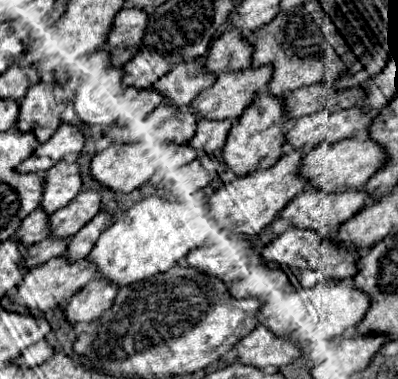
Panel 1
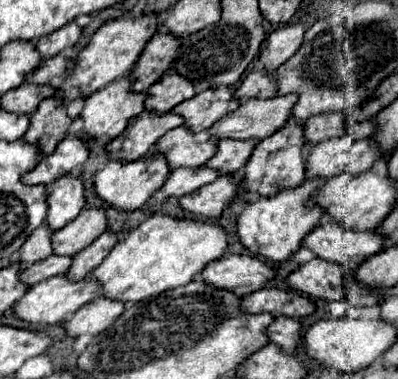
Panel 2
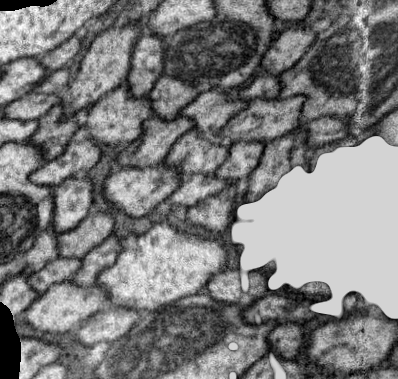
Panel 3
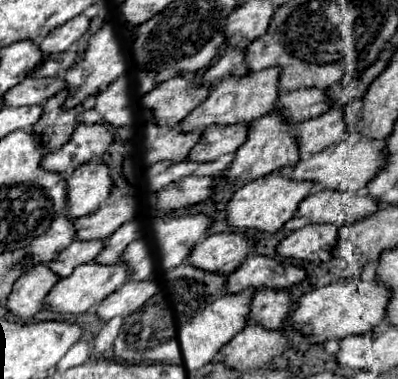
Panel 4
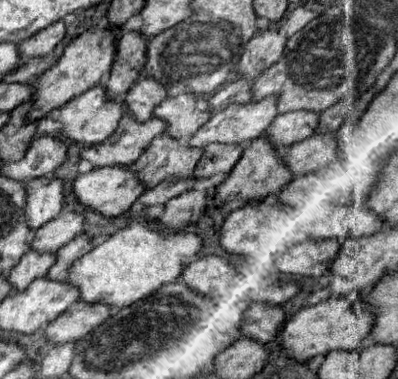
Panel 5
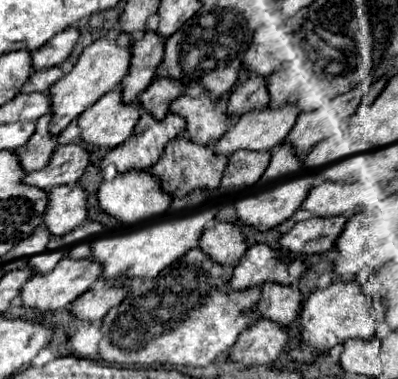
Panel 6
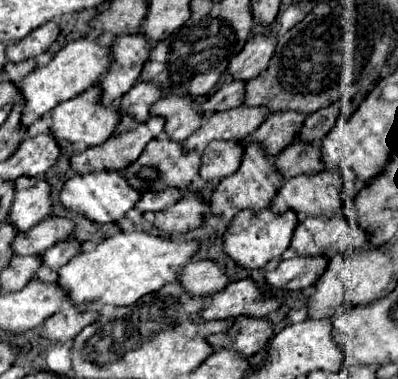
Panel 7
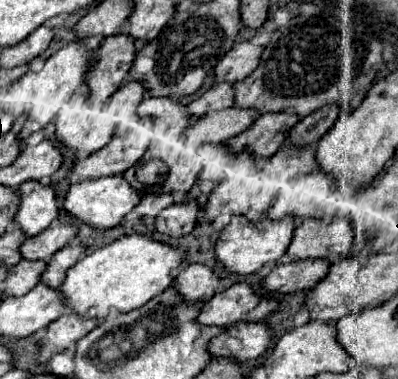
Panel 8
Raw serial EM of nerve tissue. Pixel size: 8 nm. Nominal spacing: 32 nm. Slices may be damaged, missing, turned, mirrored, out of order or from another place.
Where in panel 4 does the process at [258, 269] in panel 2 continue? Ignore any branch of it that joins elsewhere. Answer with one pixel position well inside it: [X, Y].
[219, 253]

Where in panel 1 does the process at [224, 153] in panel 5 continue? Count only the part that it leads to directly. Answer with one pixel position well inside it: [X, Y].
[210, 136]

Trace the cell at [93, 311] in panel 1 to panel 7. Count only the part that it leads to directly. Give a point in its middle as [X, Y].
[62, 327]

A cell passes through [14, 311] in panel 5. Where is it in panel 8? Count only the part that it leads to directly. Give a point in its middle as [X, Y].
[15, 319]

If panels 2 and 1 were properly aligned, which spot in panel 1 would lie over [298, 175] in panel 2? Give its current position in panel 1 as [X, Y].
[269, 157]

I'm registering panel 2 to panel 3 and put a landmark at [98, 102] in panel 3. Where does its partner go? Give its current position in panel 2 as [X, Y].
[88, 98]

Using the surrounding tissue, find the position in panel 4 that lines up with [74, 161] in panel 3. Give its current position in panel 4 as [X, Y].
[91, 143]

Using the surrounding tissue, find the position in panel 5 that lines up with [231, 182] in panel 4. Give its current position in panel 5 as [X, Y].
[228, 199]

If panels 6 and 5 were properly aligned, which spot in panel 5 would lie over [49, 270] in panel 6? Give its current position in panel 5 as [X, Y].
[20, 292]

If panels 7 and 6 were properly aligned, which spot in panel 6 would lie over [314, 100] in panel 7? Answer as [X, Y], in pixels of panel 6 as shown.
[331, 88]

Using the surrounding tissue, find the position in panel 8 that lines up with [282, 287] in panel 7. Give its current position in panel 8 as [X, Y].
[285, 287]

